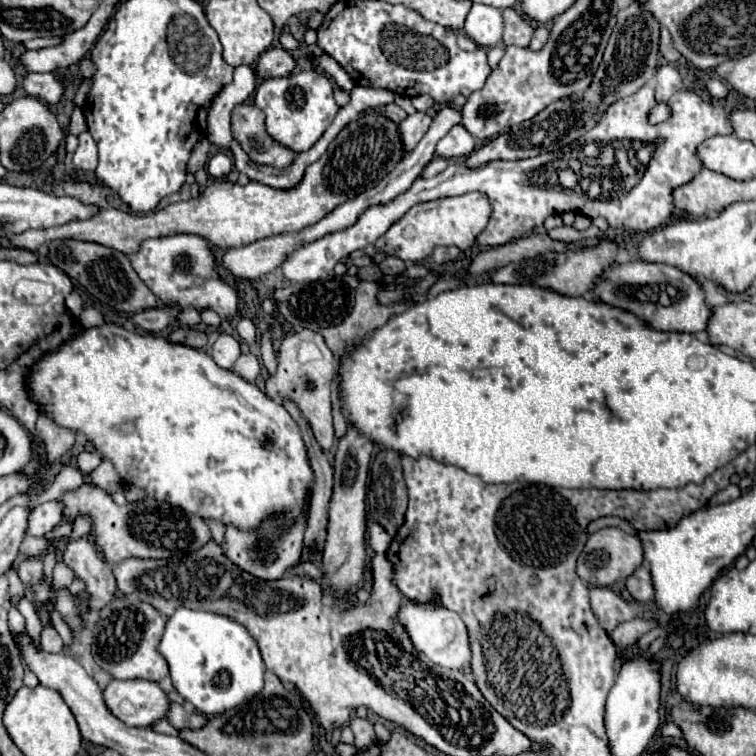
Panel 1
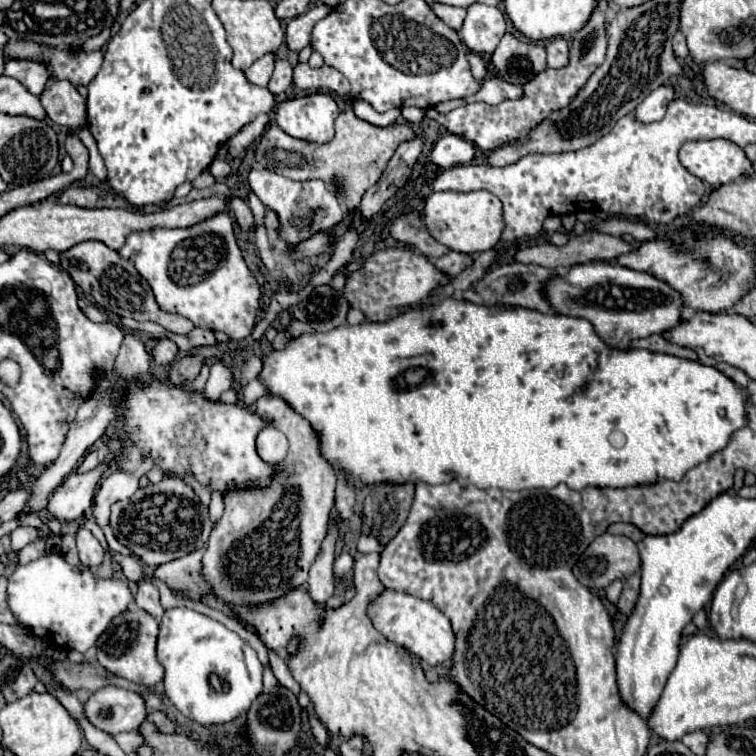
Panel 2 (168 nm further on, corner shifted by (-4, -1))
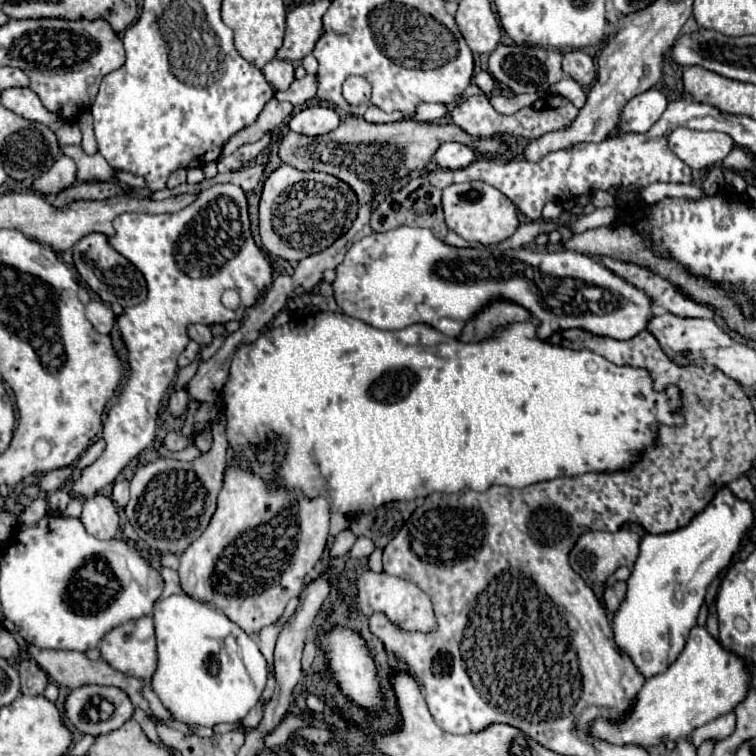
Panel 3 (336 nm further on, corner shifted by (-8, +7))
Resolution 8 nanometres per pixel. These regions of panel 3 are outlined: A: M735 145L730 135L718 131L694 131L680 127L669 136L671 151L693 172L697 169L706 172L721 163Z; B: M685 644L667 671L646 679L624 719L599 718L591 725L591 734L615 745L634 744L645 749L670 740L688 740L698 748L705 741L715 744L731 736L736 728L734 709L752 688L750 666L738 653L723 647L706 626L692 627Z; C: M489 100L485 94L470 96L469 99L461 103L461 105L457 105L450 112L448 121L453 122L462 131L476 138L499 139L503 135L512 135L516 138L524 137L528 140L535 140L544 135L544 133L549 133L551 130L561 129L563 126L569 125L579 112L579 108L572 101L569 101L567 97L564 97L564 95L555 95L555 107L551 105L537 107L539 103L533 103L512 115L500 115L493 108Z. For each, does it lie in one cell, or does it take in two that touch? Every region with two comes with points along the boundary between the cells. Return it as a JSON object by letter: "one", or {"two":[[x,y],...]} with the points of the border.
{"A":"one","B":{"two":[[733,712],[721,714],[697,727],[688,736],[688,739]]},"C":"one"}

